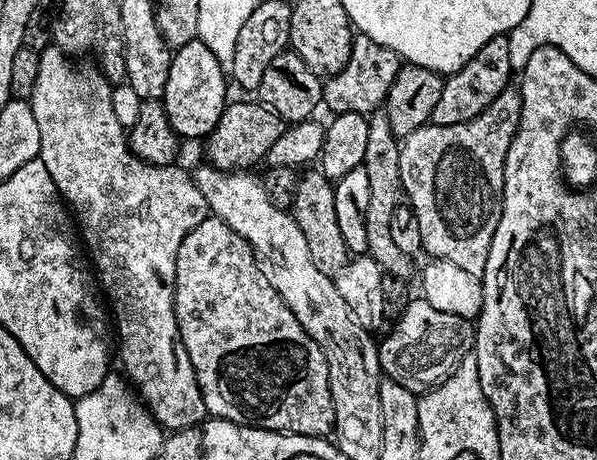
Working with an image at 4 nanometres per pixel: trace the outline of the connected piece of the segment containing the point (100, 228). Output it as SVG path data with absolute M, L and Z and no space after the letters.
M54 45L39 52L37 81L29 100L33 117L37 117L37 129L41 129L39 158L45 169L49 169L49 177L53 177L66 206L73 212L78 230L79 227L83 230L82 242L85 247L87 242L94 274L113 312L114 326L115 323L119 326L119 355L123 358L122 370L126 378L137 388L138 398L160 427L171 433L198 427L208 418L207 406L177 329L175 258L181 241L185 241L187 234L201 225L201 221L208 219L207 202L201 189L197 189L190 170L182 171L179 165L154 167L131 152L128 132L121 121L117 121L117 113L113 113L112 84L108 76L99 69L74 71L71 63L62 49Z

